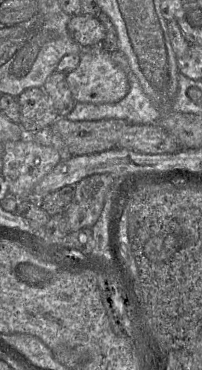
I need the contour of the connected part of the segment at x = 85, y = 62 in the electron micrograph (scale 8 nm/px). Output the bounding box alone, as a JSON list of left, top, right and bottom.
[66,46,129,104]

